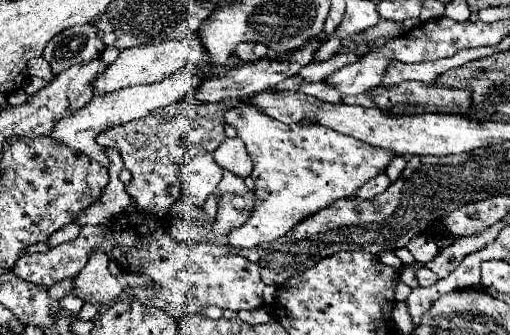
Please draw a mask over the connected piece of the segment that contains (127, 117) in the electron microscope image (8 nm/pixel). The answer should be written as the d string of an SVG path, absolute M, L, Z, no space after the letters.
M193 64L183 66L181 70L173 72L169 78L157 82L157 84L149 84L149 86L131 86L131 88L123 88L119 92L111 92L111 94L95 94L91 98L91 102L87 102L83 108L79 108L77 112L73 112L71 116L65 116L61 120L55 122L53 130L51 130L51 138L59 144L65 144L71 150L83 152L89 158L109 166L109 158L103 154L101 146L95 142L95 136L107 128L131 122L131 120L139 120L143 116L147 116L151 110L167 106L171 102L177 102L179 98L183 98L185 94L189 94L191 90L197 90L201 80L207 76L205 70L199 70Z

